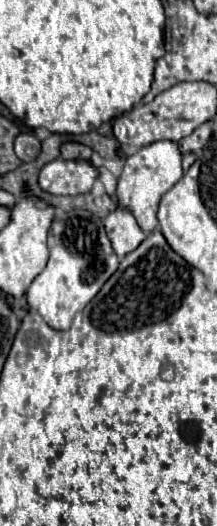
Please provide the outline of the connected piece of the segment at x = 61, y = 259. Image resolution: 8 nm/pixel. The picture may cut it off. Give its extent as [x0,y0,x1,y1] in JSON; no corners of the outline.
[27,214,119,330]

